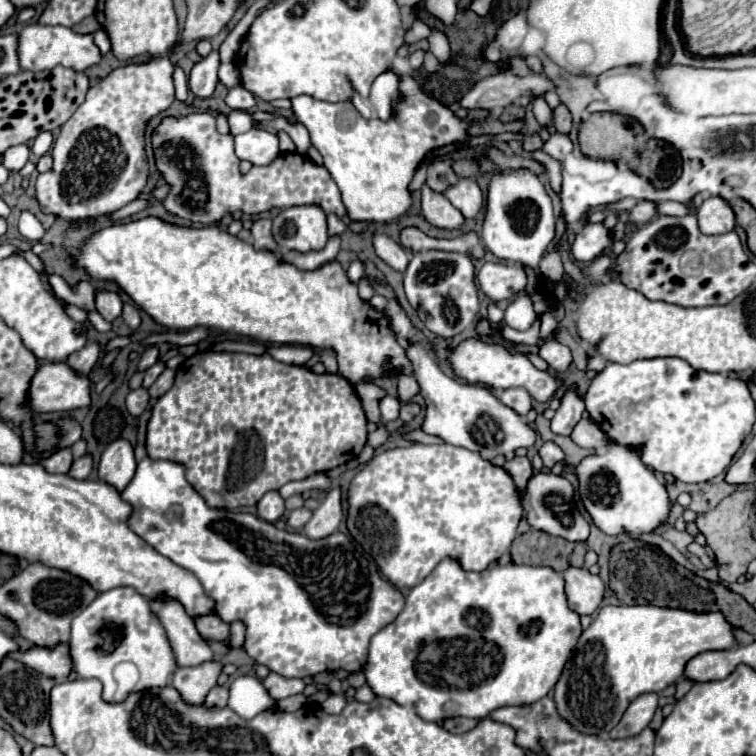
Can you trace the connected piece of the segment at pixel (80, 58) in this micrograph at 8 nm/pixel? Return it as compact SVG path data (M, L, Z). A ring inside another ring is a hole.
M31 23L21 29L17 55L19 55L21 69L27 69L27 71L45 71L57 65L71 67L75 71L85 71L87 67L101 61L101 53L95 47L91 35L77 35L69 27L51 27L51 25L39 25L39 23Z

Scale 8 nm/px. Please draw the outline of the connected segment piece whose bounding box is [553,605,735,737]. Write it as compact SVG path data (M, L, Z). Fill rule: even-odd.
M605 605L599 609L593 623L581 633L575 651L571 653L565 669L555 685L553 701L559 715L579 733L607 737L609 731L621 721L627 705L643 693L659 693L679 677L687 661L703 651L721 651L735 645L733 627L721 613L691 613L683 609L653 607L653 605Z

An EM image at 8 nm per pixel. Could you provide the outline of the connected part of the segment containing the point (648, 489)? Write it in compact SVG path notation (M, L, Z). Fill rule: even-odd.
M615 441L607 443L603 455L585 457L577 469L581 501L591 515L593 523L607 535L643 531L649 533L665 521L669 515L669 495L663 483L657 481L655 473L643 465L639 447L621 445Z

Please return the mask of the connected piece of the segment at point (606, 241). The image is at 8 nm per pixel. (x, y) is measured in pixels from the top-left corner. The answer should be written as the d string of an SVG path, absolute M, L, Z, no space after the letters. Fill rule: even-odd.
M587 223L577 235L573 243L573 257L577 261L589 263L599 257L611 245L611 233L603 227L603 223Z

